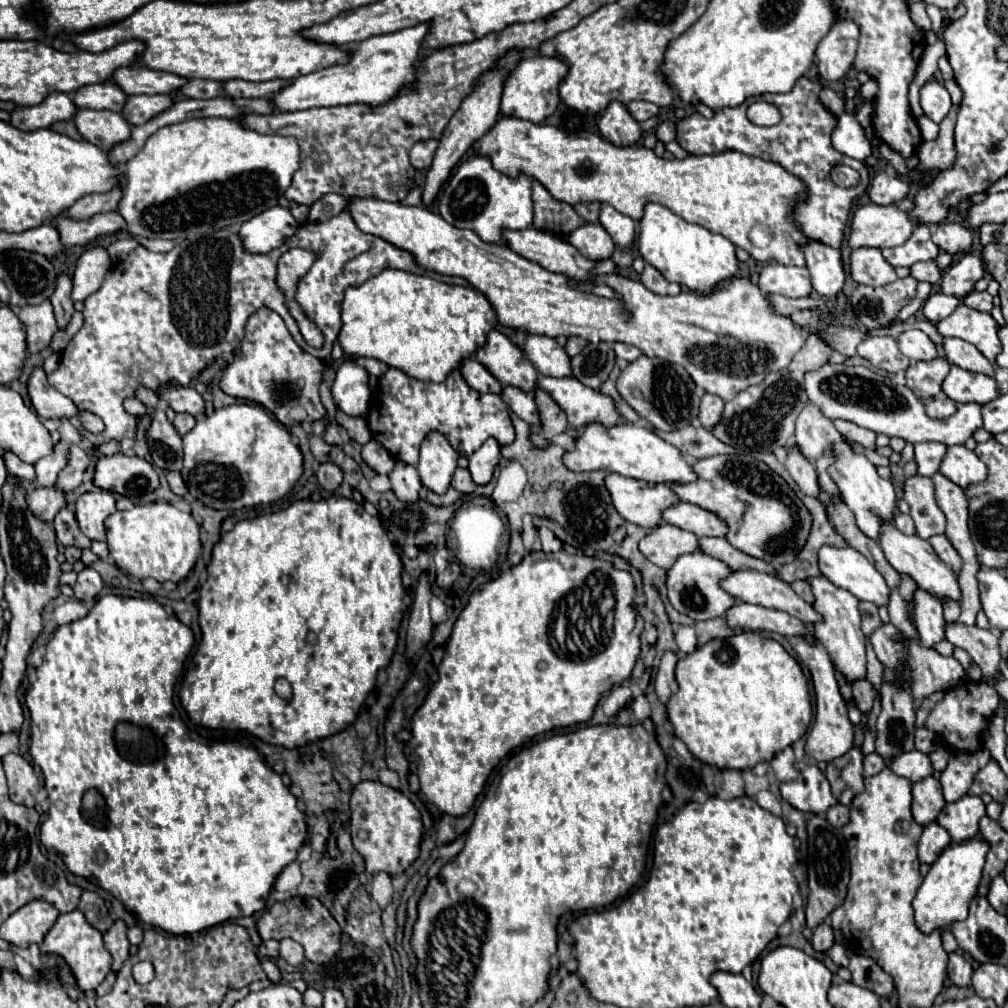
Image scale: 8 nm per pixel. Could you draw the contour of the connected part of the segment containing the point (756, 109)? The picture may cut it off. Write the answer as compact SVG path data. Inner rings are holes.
M759 101L759 103L749 105L749 109L747 109L747 119L749 119L751 123L755 123L755 125L767 127L767 125L777 125L779 119L781 119L781 113L777 111L777 107L773 107L773 103Z

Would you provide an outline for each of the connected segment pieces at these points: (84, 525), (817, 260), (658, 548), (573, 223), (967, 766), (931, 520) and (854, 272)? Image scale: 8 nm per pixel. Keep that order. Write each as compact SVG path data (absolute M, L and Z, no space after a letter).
M109 491L97 493L83 493L75 503L75 517L81 531L91 541L105 541L105 527L103 521L117 511L115 497Z
M819 241L805 243L803 253L805 253L805 261L807 261L807 269L815 293L833 299L841 291L845 281L841 253Z
M661 523L641 539L639 551L651 563L669 569L679 555L697 551L697 537L669 523Z
M533 181L533 205L535 205L535 219L533 227L553 235L557 239L567 239L567 235L581 227L585 221L575 215L575 209L563 201L555 201L549 191Z
M981 747L977 751L961 751L957 755L951 755L945 771L941 773L941 787L943 787L943 795L945 801L957 801L959 797L963 797L971 783L975 773L991 759L991 753L987 747Z
M913 475L905 481L905 501L911 507L911 519L915 521L915 533L921 539L945 533L945 515L935 503L933 481L923 475Z
M861 247L851 253L849 271L853 281L871 287L887 285L897 279L895 269L883 259L881 249L871 249L871 247Z

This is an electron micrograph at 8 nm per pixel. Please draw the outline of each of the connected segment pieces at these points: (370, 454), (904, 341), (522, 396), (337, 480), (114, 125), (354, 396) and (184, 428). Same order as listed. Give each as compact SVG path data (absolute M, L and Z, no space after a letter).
M371 439L369 443L365 443L363 449L361 449L361 455L363 455L365 463L367 463L375 473L379 473L379 475L391 473L395 459L393 459L377 441Z
M917 329L905 331L897 343L901 353L907 355L911 361L929 361L937 357L935 343L923 331L917 331Z
M503 387L501 391L501 399L529 425L539 425L539 415L537 415L537 407L535 407L535 399L533 395L517 389L517 387Z
M321 463L319 471L315 475L317 475L317 485L327 493L335 493L337 487L341 485L341 479L343 479L341 469L333 463Z
M79 109L73 117L73 123L85 141L101 147L103 151L107 151L115 143L127 141L131 133L129 123L113 111Z
M345 361L337 369L331 395L333 395L337 409L353 417L363 417L369 409L369 397L371 397L367 371L355 365L353 361Z
M177 413L173 425L175 425L175 429L177 429L179 435L185 435L185 433L189 433L195 427L195 417L187 415L187 413Z

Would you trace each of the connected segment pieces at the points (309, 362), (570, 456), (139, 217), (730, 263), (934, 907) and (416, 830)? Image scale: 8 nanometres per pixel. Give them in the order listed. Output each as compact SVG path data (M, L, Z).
M271 309L255 311L245 327L241 351L235 361L227 365L221 377L221 389L239 399L249 399L269 409L279 423L291 427L293 423L313 423L325 417L325 407L319 399L323 361L305 353L289 335L283 319Z
M621 421L613 427L605 427L601 423L589 423L579 429L579 437L575 439L575 447L565 451L563 455L565 467L569 471L615 471L623 477L641 479L647 483L689 483L695 479L691 465L681 457L679 449L663 441L657 433L647 427L639 427L635 423Z
M191 119L161 127L125 167L127 185L117 207L117 213L125 219L121 231L145 239L179 239L187 237L187 231L197 225L213 225L209 229L243 225L261 211L277 205L279 197L291 185L293 173L299 169L299 147L293 137L261 135L241 127L233 119Z
M657 203L645 205L645 215L639 221L637 247L643 259L651 263L667 281L681 283L689 291L713 291L715 285L733 279L739 273L735 245L727 237L709 233L697 223L687 223L677 213Z
M975 835L973 839L951 843L943 849L939 859L931 865L929 873L925 875L923 885L919 887L915 899L913 899L913 911L915 911L915 923L923 933L931 933L937 927L947 927L953 921L961 921L967 917L967 907L971 897L975 897L981 871L985 865L985 851L989 851L989 843L981 839L981 835Z
M361 781L351 793L351 837L355 849L365 857L369 873L385 871L389 875L397 875L405 871L419 855L419 841L421 841L421 817L415 805L405 797L399 789L387 787L381 781Z

